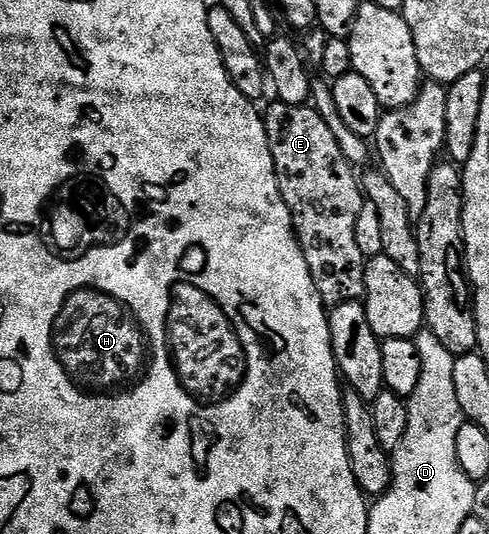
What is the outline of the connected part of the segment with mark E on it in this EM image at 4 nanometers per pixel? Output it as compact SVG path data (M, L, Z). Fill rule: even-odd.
M274 102L270 109L265 109L264 119L278 189L292 214L298 245L302 247L302 253L310 267L312 282L316 282L316 290L323 304L333 306L349 300L362 300L366 295L368 257L363 254L359 243L356 242L356 218L360 218L364 193L359 177L357 175L354 177L355 165L350 164L348 158L344 158L340 142L336 142L336 134L328 130L324 118L310 104L288 106Z

